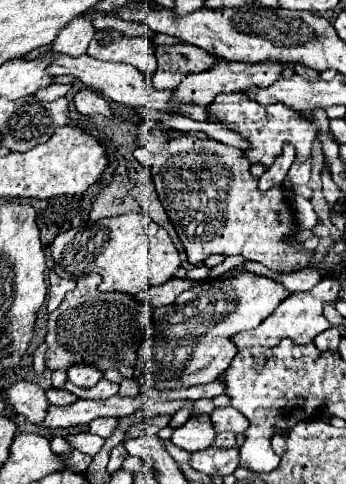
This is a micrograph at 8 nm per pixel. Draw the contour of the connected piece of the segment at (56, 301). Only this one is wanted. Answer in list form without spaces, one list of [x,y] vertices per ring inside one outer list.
[[[54,270],[48,272],[48,282],[50,282],[50,286],[48,286],[48,302],[46,302],[46,308],[48,308],[48,312],[52,312],[52,310],[56,310],[60,306],[64,294],[76,288],[76,282],[74,280],[60,278]]]

